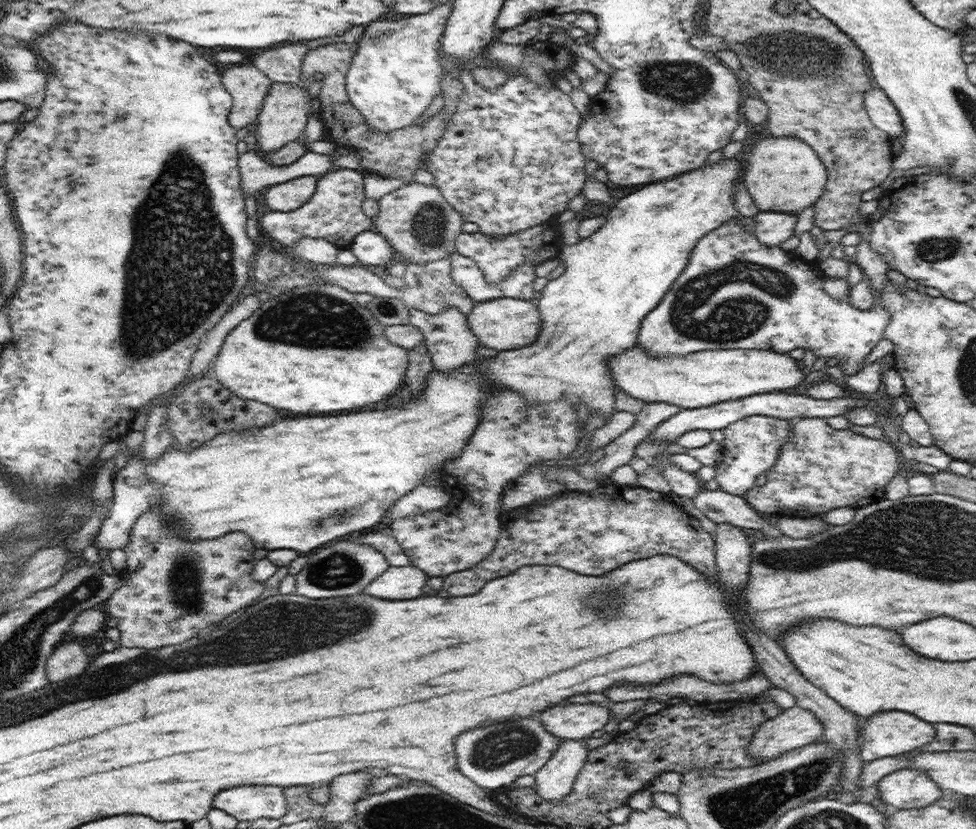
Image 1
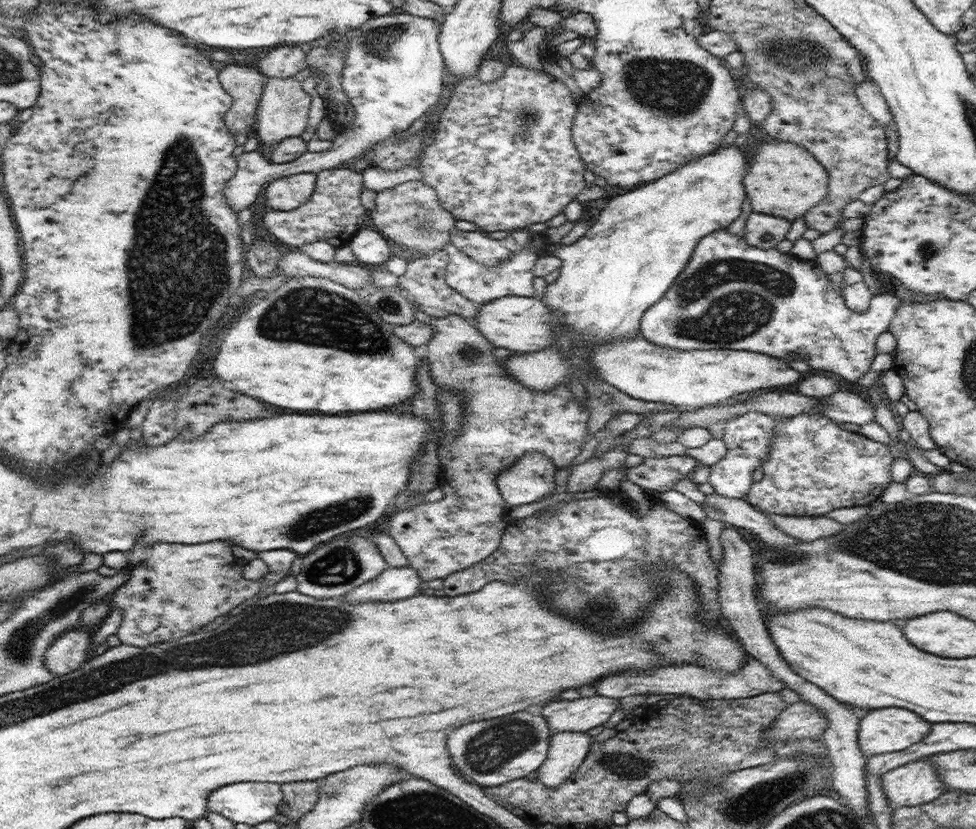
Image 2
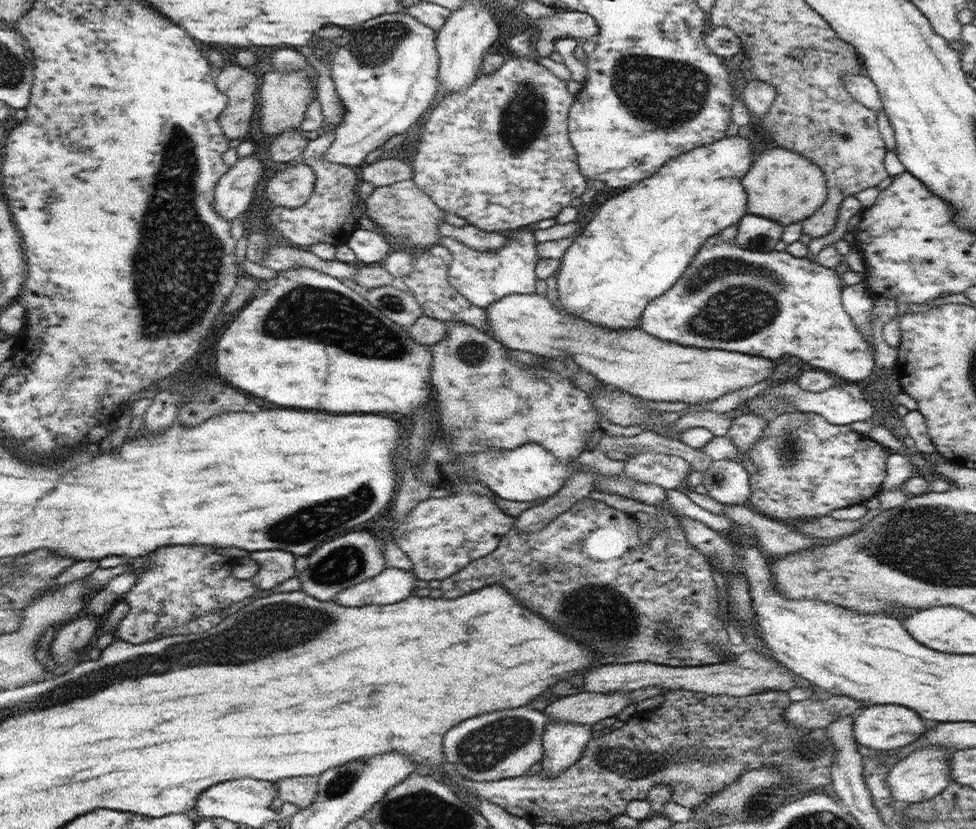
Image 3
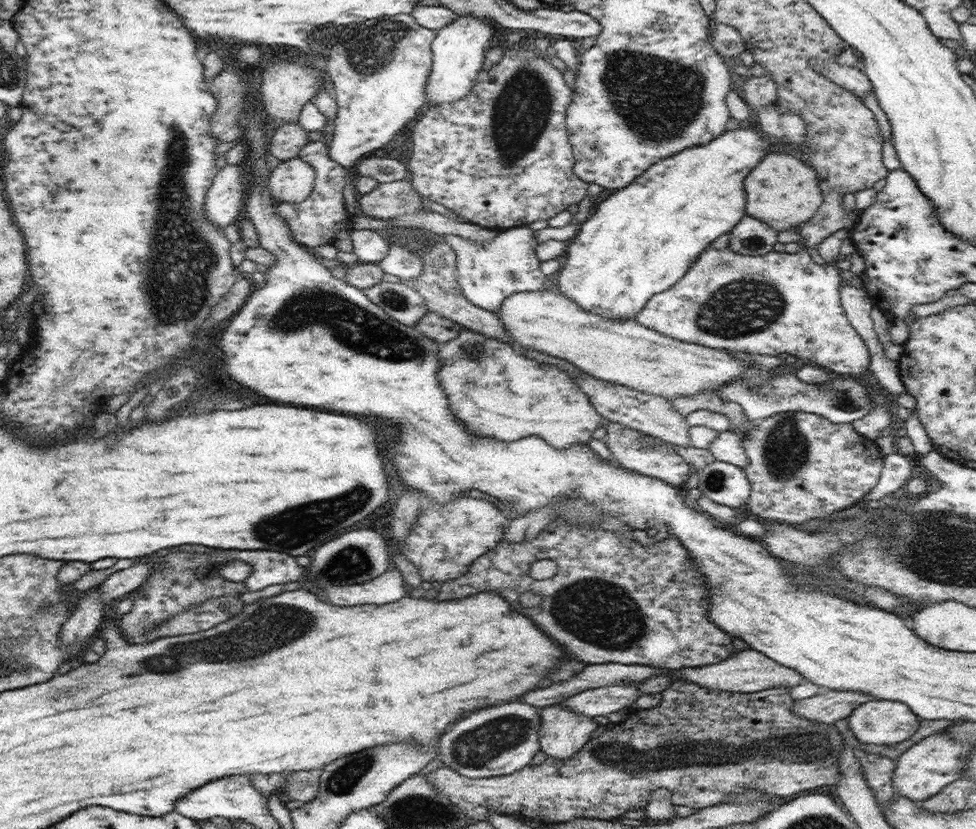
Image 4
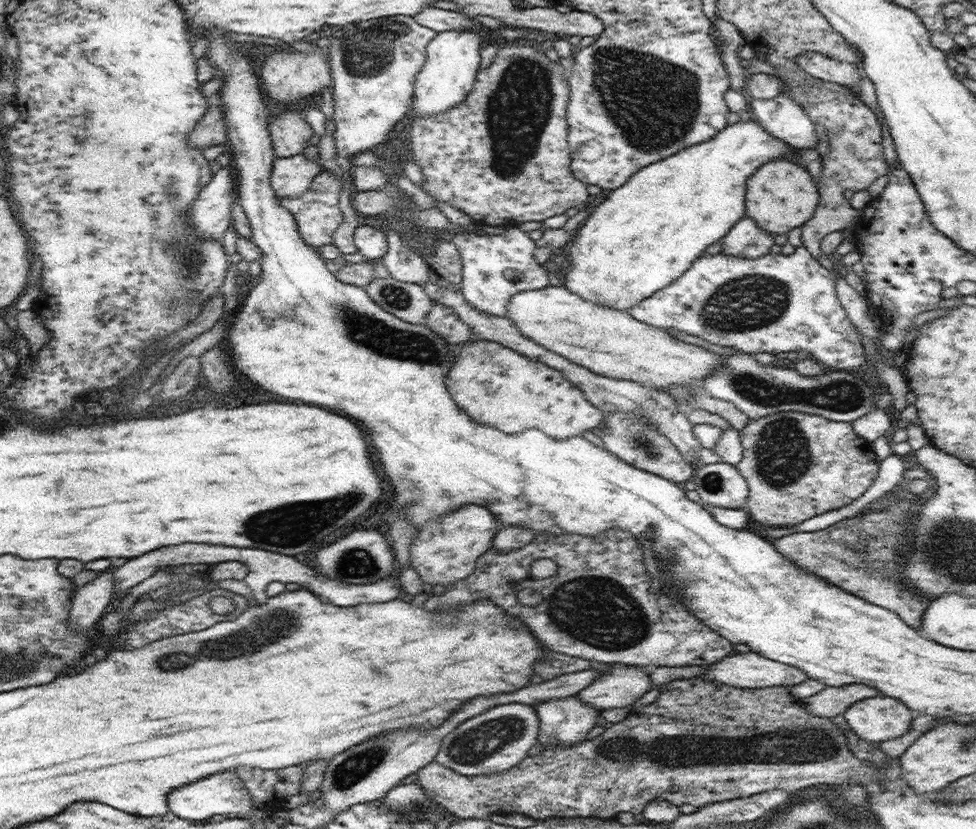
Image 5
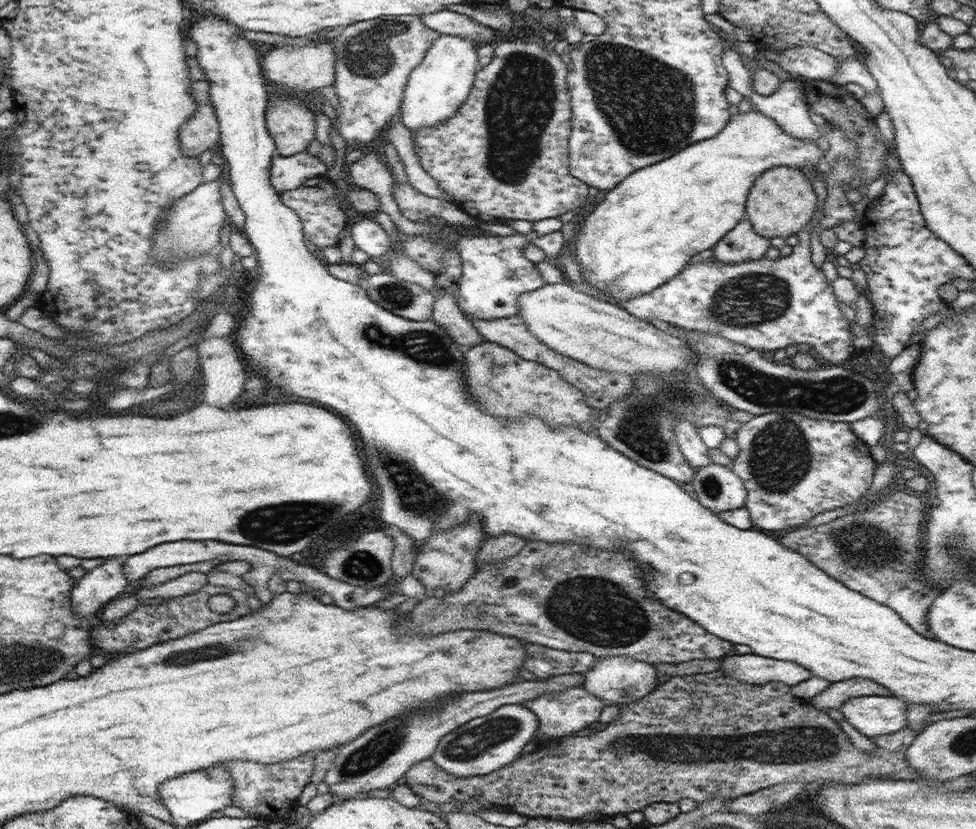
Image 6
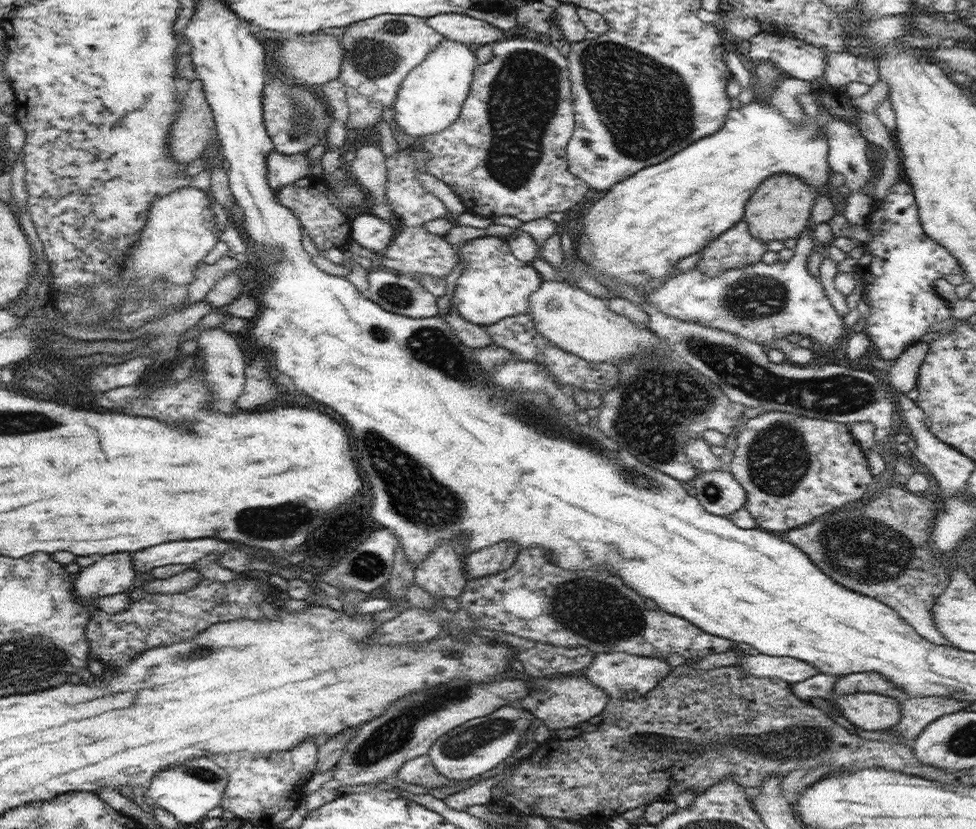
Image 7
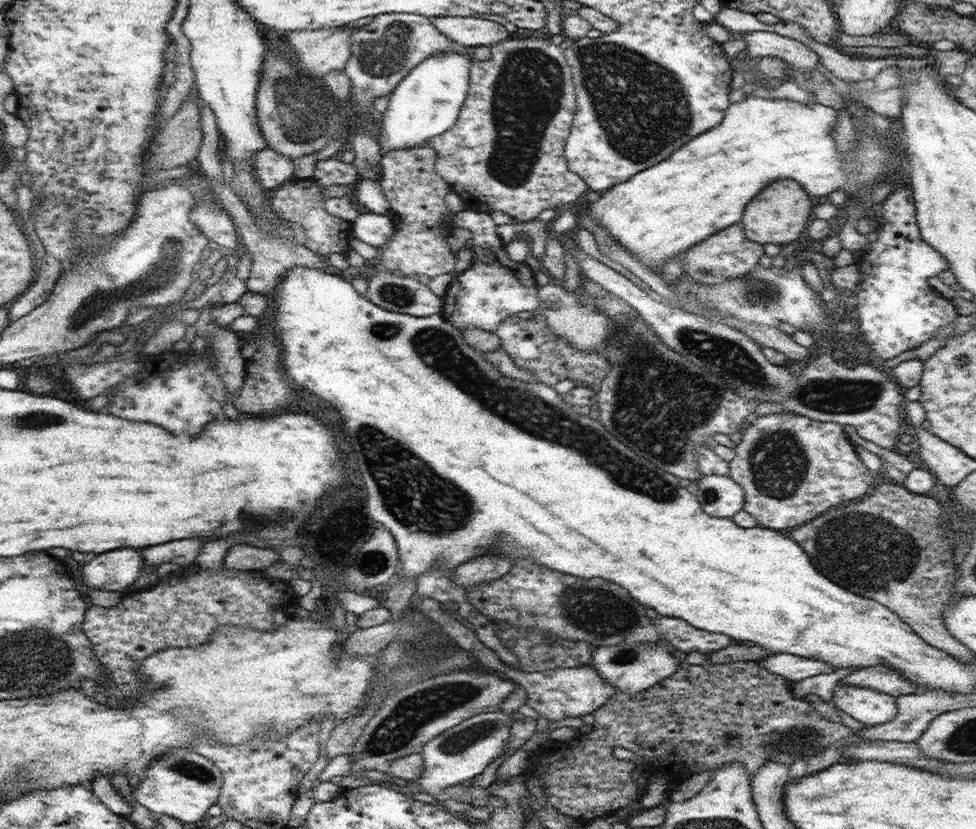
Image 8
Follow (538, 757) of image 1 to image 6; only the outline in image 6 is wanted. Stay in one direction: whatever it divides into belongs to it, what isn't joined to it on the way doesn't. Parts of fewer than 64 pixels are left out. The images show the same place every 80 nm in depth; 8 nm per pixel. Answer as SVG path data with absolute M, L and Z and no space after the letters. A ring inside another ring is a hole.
M505 704L486 716L476 717L444 735L431 759L448 775L488 775L509 766L539 730L538 717L524 704Z

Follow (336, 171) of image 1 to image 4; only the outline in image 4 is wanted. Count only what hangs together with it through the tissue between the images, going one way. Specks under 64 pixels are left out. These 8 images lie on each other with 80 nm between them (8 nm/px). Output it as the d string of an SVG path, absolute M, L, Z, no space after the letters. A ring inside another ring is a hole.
M324 136L318 141L310 141L297 157L314 168L315 183L310 196L300 204L277 202L276 206L277 212L286 221L294 240L304 247L315 249L321 244L332 243L336 233L348 226L352 220L347 215L342 194L350 174L341 164L329 158L329 148L326 142Z

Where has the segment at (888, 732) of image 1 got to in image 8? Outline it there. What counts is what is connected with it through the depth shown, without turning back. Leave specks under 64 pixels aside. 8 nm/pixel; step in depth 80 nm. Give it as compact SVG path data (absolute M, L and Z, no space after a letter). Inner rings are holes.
M841 681L833 692L833 704L865 726L888 723L894 720L898 710L893 696Z

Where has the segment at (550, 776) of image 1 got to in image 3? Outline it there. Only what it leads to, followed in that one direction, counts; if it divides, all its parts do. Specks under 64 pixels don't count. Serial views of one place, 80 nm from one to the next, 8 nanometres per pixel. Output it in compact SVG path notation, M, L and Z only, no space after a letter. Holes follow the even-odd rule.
M548 716L542 739L542 771L547 776L558 776L576 764L582 758L589 740L595 737L591 728L592 725L570 724Z

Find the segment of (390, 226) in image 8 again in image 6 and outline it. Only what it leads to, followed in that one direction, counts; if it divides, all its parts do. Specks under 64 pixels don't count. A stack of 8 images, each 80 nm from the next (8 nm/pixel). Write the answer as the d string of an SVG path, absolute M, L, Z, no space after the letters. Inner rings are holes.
M364 218L356 222L351 230L355 245L368 256L382 256L391 248L388 233L375 221Z

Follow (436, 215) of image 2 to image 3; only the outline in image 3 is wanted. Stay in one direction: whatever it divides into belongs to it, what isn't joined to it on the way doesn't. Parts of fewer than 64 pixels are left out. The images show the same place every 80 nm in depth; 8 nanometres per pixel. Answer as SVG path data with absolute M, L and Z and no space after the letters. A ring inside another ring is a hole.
M404 180L388 186L380 186L364 200L366 215L392 236L404 236L413 246L424 247L438 244L441 239L439 226L445 222L444 211L413 181Z

